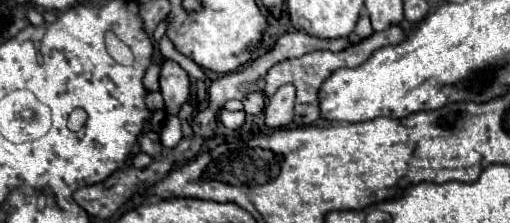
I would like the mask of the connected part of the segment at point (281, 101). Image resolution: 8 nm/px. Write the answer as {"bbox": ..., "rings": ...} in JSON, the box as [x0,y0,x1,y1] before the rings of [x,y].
{"bbox":[264,85,296,129],"rings":[[[282,85],[272,97],[268,107],[264,109],[266,113],[266,125],[272,129],[288,127],[294,117],[294,97],[296,97],[296,87],[294,85]]]}

